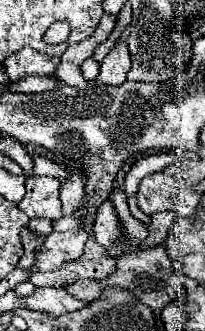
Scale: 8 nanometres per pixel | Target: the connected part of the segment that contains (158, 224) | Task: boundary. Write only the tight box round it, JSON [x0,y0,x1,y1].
[145,212,177,246]

